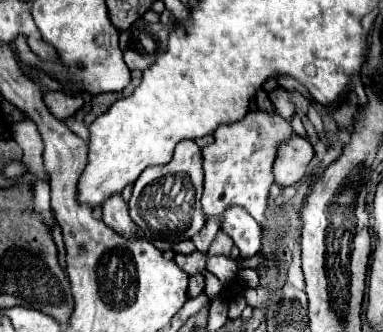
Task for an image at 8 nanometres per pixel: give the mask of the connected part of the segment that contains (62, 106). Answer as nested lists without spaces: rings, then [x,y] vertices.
[[[49,91],[47,93],[47,107],[53,115],[59,119],[71,117],[83,107],[83,97],[77,93],[67,93],[67,91]]]

